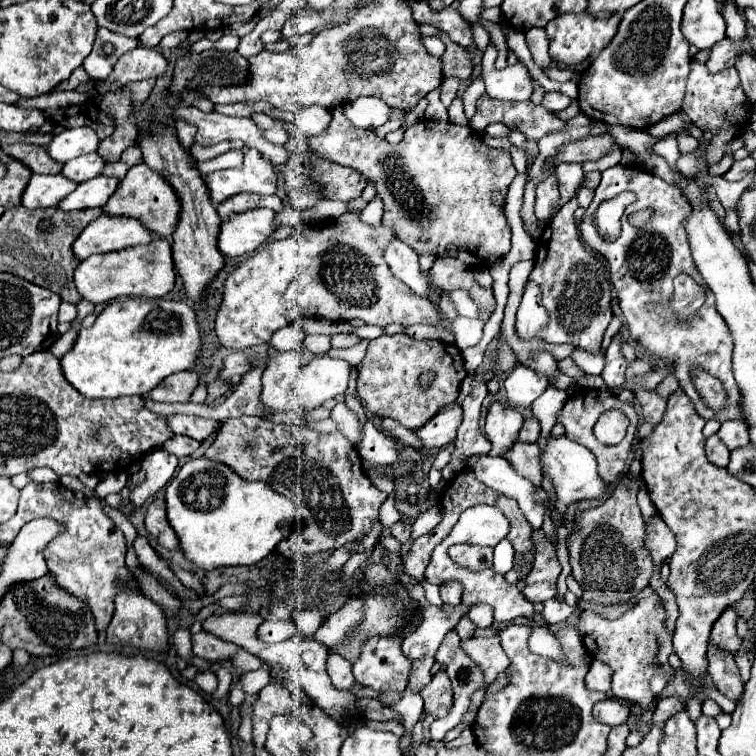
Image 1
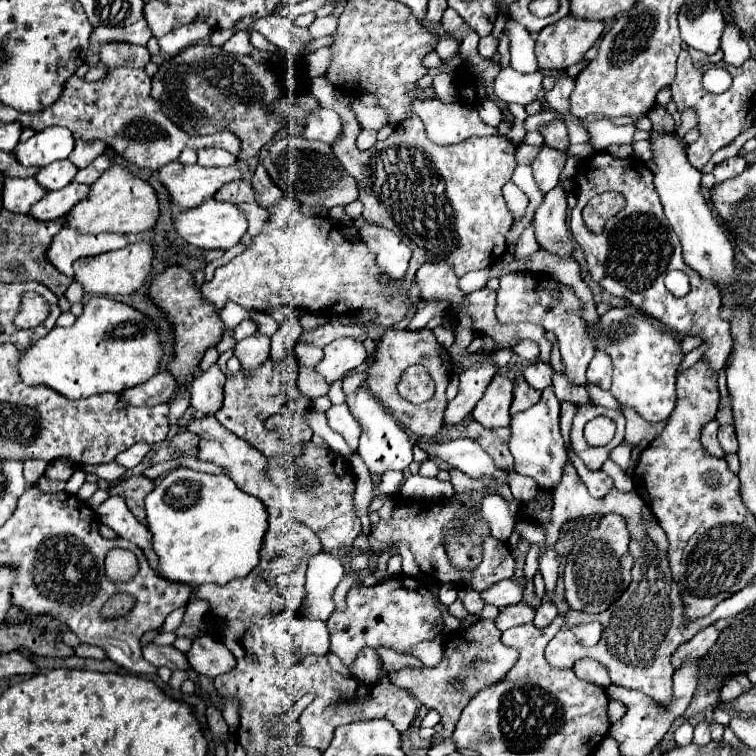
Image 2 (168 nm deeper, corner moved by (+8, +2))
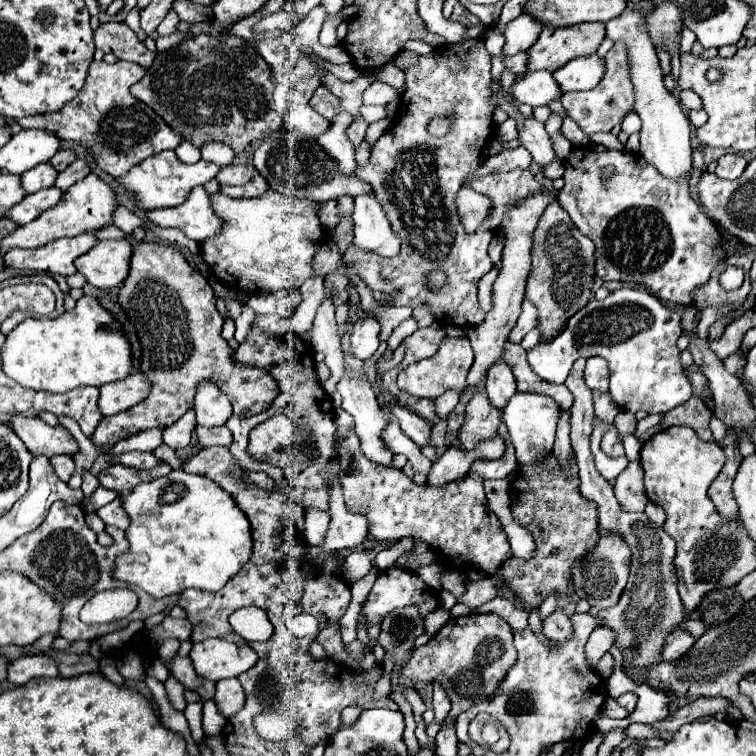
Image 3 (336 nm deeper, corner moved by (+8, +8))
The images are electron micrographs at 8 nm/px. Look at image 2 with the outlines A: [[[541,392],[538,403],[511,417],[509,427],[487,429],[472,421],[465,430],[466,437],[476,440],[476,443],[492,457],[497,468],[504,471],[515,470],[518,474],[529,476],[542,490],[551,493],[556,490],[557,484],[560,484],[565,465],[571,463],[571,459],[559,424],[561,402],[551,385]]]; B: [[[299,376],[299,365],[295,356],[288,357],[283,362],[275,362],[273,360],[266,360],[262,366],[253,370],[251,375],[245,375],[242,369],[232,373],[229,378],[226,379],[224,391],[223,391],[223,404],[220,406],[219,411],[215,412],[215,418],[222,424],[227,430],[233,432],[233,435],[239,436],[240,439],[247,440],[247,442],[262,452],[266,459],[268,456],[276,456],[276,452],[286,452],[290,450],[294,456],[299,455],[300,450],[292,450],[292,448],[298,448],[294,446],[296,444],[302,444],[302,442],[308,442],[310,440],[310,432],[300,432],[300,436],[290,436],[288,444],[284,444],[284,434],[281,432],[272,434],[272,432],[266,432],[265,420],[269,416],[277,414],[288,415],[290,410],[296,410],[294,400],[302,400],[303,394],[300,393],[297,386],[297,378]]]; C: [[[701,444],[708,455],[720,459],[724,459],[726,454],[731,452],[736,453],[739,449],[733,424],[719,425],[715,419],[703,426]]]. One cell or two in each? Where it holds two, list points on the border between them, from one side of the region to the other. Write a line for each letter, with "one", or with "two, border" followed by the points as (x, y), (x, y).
A: two, border (509, 426), (511, 433), (508, 440), (508, 449), (514, 461), (514, 469)
B: one
C: two, border (719, 425), (716, 438), (719, 446), (726, 453)

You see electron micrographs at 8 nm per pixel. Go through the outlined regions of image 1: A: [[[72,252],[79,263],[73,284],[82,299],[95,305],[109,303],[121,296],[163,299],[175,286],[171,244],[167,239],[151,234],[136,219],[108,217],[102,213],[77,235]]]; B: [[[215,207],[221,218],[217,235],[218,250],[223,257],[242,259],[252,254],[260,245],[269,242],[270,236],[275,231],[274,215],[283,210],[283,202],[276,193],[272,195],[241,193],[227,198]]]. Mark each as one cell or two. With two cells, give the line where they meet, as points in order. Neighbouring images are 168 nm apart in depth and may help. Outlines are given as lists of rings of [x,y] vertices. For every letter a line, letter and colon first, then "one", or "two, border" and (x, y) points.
A: two, border (154, 236), (146, 244), (124, 247), (105, 253), (96, 253), (86, 257), (79, 263)
B: two, border (275, 212), (269, 208), (255, 207), (237, 211), (221, 220)

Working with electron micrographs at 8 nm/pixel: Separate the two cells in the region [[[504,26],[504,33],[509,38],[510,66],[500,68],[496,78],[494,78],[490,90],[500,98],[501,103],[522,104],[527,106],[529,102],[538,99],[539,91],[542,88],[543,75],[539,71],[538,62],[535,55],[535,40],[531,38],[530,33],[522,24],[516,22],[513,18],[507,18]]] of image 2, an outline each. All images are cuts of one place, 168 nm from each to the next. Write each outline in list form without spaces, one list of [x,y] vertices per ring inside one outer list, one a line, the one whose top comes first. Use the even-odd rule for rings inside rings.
[[[513,18],[507,19],[503,31],[510,41],[510,67],[521,73],[539,71],[535,55],[535,40],[531,38],[531,32]]]
[[[510,66],[500,68],[494,78],[490,90],[500,98],[501,103],[522,104],[527,106],[529,102],[538,99],[542,88],[543,75],[540,71],[534,73],[521,73]]]

